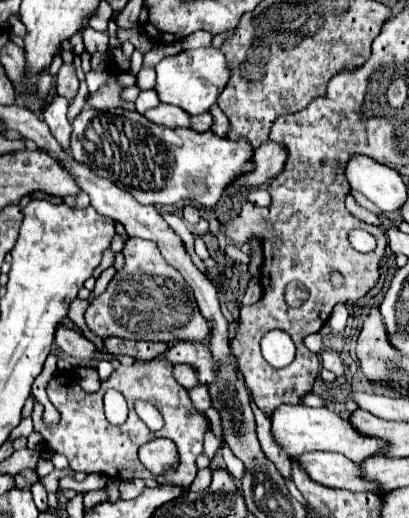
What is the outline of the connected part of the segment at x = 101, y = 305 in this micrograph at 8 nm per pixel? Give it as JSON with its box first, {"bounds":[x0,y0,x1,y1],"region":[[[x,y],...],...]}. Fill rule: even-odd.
{"bounds":[85,238,209,344],"region":[[[129,238],[123,256],[125,266],[115,272],[109,288],[97,296],[85,312],[85,322],[93,334],[101,338],[117,336],[121,340],[151,340],[167,344],[209,338],[209,322],[199,314],[195,298],[187,296],[187,288],[191,286],[161,256],[155,242]]]}

